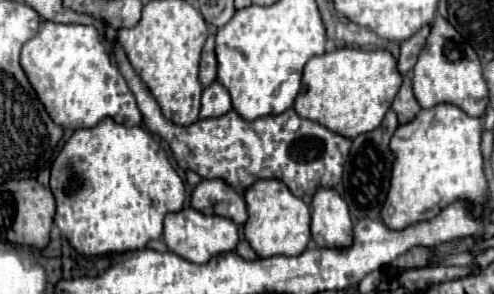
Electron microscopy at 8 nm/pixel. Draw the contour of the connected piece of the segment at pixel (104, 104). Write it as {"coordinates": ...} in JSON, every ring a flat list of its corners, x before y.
{"coordinates":[[45,21,39,33,23,45,21,67,29,73,29,81,51,119,65,129,95,127,103,117,113,117,127,127,143,123,135,95,127,87,117,65,113,65,111,55,93,25]]}

